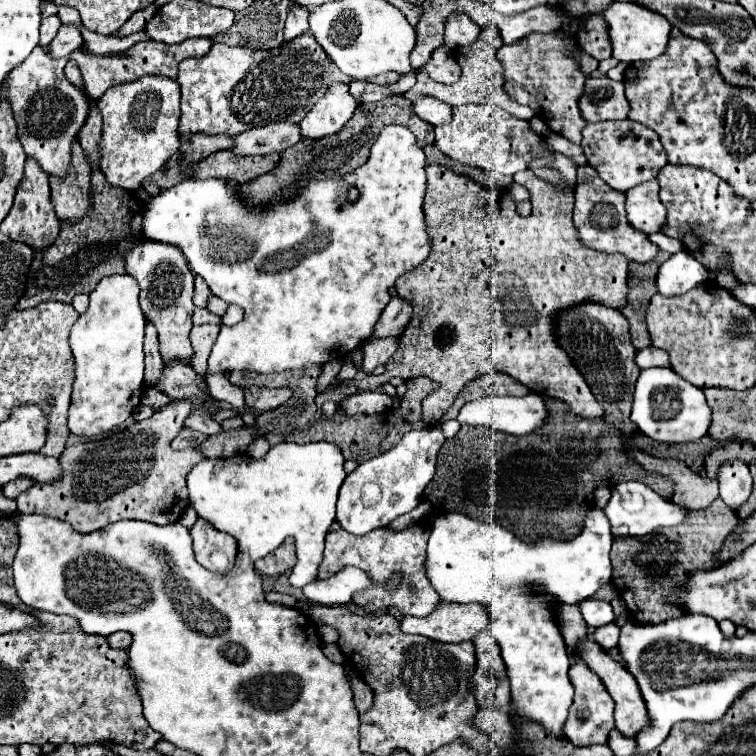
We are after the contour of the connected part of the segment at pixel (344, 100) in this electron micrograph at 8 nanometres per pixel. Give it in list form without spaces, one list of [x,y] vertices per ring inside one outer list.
[[[336,84],[320,102],[306,114],[300,122],[302,136],[308,140],[320,140],[338,134],[342,126],[352,118],[358,108],[356,100],[350,96],[346,84]]]

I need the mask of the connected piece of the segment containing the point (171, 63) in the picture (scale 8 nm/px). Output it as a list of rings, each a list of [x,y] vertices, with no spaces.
[[[190,38],[188,42],[182,44],[162,44],[162,42],[138,42],[136,46],[132,46],[126,54],[126,58],[114,58],[110,54],[106,56],[96,56],[92,52],[82,52],[76,50],[76,54],[70,54],[70,60],[74,60],[80,70],[82,70],[82,78],[84,78],[84,86],[86,86],[86,94],[92,98],[100,98],[110,86],[122,84],[122,82],[132,82],[144,74],[162,74],[168,78],[176,78],[178,72],[178,64],[184,58],[202,58],[210,52],[212,40],[210,38]]]

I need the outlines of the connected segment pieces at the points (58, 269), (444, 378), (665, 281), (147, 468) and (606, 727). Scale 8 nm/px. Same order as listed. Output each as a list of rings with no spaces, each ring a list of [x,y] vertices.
[[[94,168],[90,178],[92,190],[92,208],[78,222],[62,222],[60,234],[44,250],[34,252],[34,260],[28,272],[28,282],[24,296],[18,302],[18,310],[34,308],[44,300],[72,302],[76,294],[90,294],[94,286],[112,274],[124,274],[124,254],[134,246],[136,240],[142,240],[142,212],[144,206],[126,190],[112,186],[102,170]]]
[[[426,166],[428,188],[424,198],[424,212],[428,222],[428,234],[432,236],[432,254],[424,266],[418,266],[406,276],[396,280],[396,292],[402,300],[412,304],[412,318],[398,338],[398,350],[386,362],[384,376],[367,376],[362,391],[375,390],[388,382],[388,378],[412,380],[426,376],[438,382],[440,388],[430,392],[422,402],[422,420],[432,426],[454,404],[460,390],[474,378],[504,372],[520,380],[528,390],[566,402],[574,414],[582,418],[602,418],[604,408],[594,398],[592,390],[576,370],[568,354],[558,346],[554,336],[554,318],[576,304],[594,302],[606,308],[620,310],[626,306],[628,292],[628,264],[624,256],[608,256],[596,250],[580,246],[576,228],[572,224],[574,194],[556,192],[556,188],[540,182],[530,170],[516,174],[516,182],[530,190],[532,214],[518,216],[516,202],[508,192],[492,194],[490,188],[476,184],[474,180],[456,174],[448,166]]]
[[[678,252],[660,266],[656,286],[662,296],[680,296],[708,278],[708,270],[704,270],[696,258],[692,258],[688,252]]]
[[[170,402],[156,408],[150,418],[124,428],[120,434],[66,446],[58,458],[62,476],[52,484],[36,482],[22,492],[16,498],[18,512],[60,518],[80,534],[126,518],[160,526],[174,524],[190,504],[186,476],[205,458],[196,449],[174,450],[170,446],[190,410],[190,402]]]
[[[574,662],[568,670],[568,676],[574,686],[574,702],[570,706],[568,718],[564,722],[564,734],[576,744],[576,746],[588,746],[588,744],[606,744],[608,734],[614,728],[614,702],[604,690],[604,684],[594,678],[592,670],[584,666],[584,662]]]

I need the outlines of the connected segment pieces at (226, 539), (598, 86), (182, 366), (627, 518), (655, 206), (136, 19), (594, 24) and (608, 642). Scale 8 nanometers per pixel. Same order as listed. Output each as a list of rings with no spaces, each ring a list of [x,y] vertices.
[[[202,518],[194,524],[190,536],[194,538],[194,554],[198,564],[216,574],[226,574],[232,570],[238,552],[236,540],[232,536],[212,530],[212,526],[208,526],[208,522]]]
[[[606,76],[588,78],[584,96],[580,98],[580,110],[586,122],[628,118],[630,104],[624,96],[624,84]]]
[[[182,360],[164,362],[164,372],[152,388],[160,390],[166,396],[176,398],[176,400],[184,400],[184,398],[212,400],[204,378],[194,374],[194,370],[188,366],[188,362],[182,362]]]
[[[620,482],[612,488],[612,496],[608,504],[602,508],[606,514],[610,528],[612,528],[612,538],[636,538],[636,536],[646,536],[658,526],[676,526],[682,524],[682,520],[688,516],[688,510],[684,506],[672,504],[670,500],[660,498],[652,488],[648,488],[642,482]]]
[[[648,180],[632,190],[626,190],[626,216],[632,228],[654,234],[666,222],[666,208],[658,198],[658,180]]]
[[[152,4],[152,6],[146,6],[144,10],[140,10],[140,12],[136,12],[124,26],[122,26],[122,30],[118,30],[116,34],[120,36],[120,38],[124,38],[124,36],[130,36],[130,34],[134,34],[134,32],[140,32],[140,30],[144,30],[144,26],[152,20],[152,16],[156,14],[156,4]]]
[[[590,14],[580,20],[578,44],[596,60],[606,60],[612,56],[612,44],[604,16]]]
[[[610,622],[608,626],[596,628],[594,634],[592,634],[592,638],[594,638],[594,640],[596,640],[604,650],[614,648],[616,642],[618,642],[618,636],[620,636],[620,628],[618,628],[614,622]]]

